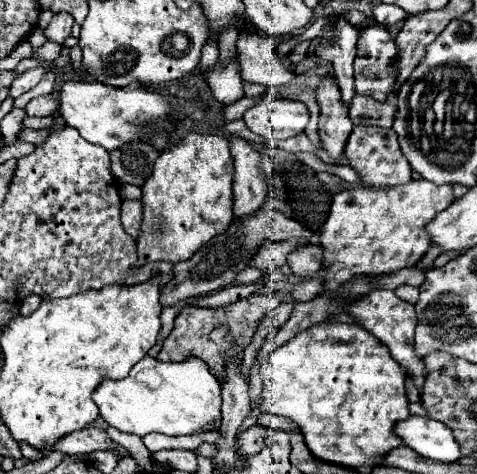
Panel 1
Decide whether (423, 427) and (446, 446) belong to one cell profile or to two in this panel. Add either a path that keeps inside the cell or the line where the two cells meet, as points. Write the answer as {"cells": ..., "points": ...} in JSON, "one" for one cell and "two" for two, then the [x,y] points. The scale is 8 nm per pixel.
{"cells":"one","points":[[418,440],[444,448]]}

